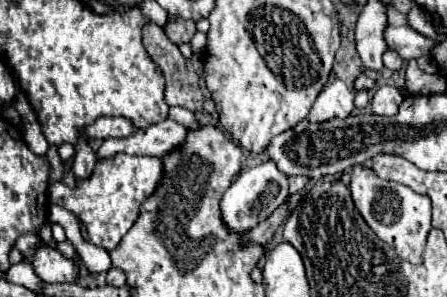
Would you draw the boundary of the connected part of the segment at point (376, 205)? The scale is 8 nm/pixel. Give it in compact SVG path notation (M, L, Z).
M355 167L351 177L353 179L349 189L353 193L355 207L359 209L367 225L377 233L379 239L391 245L401 259L409 263L419 263L427 233L431 231L431 199L427 195L415 193L407 185L395 181L381 181L373 175L371 169L365 167Z

